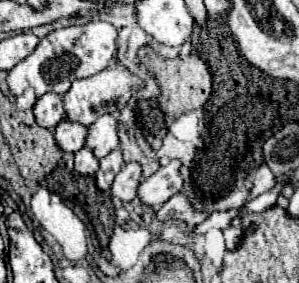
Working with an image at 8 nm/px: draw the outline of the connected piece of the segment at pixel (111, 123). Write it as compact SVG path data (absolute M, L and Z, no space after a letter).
M112 114L100 116L88 130L86 146L94 152L94 156L98 156L98 160L116 150L120 146L118 120Z

